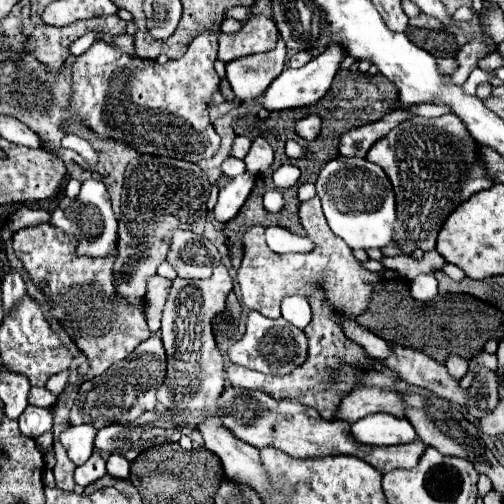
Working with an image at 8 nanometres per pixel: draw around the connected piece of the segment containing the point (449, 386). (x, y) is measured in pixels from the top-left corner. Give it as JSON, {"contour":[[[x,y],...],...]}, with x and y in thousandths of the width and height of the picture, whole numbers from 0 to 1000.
{"contour":[[[778,687],[778,690],[782,698],[758,714],[762,730],[778,734],[782,742],[790,742],[790,750],[798,750],[817,766],[845,770],[865,786],[905,798],[913,806],[925,802],[929,778],[913,774],[909,766],[913,754],[897,750],[881,722],[817,690],[802,690],[802,687]]]}

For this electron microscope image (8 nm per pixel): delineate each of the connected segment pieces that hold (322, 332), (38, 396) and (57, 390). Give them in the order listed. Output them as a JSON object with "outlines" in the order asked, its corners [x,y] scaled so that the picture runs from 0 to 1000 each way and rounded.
{"outlines":[[[[631,389],[599,401],[591,425],[611,472],[627,484],[627,492],[615,504],[544,504],[528,488],[524,452],[504,448],[484,468],[484,512],[472,532],[468,556],[480,571],[484,603],[524,627],[556,627],[556,599],[567,583],[603,583],[615,591],[623,631],[607,647],[615,687],[611,714],[567,746],[532,746],[484,726],[456,726],[448,738],[456,762],[468,770],[520,774],[552,794],[579,790],[599,798],[603,806],[631,813],[643,833],[659,833],[671,798],[694,778],[694,770],[714,766],[726,718],[722,690],[683,667],[671,635],[726,619],[730,591],[754,548],[746,540],[722,536],[718,524],[702,512],[690,484],[683,484],[683,476],[675,476],[651,452]]],[[[63,770],[56,778],[56,802],[67,802],[67,806],[83,806],[83,810],[99,810],[107,802],[111,786],[103,786],[91,770]]],[[[123,738],[123,742],[115,742],[115,746],[103,746],[99,754],[95,754],[95,762],[91,762],[91,770],[103,778],[103,782],[123,782],[123,774],[131,770],[131,762],[135,762],[135,738]]]]}

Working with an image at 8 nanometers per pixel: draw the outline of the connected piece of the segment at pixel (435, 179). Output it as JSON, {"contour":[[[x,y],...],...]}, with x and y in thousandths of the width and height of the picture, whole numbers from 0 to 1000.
{"contour":[[[881,226],[873,234],[821,230],[738,290],[726,313],[766,341],[786,381],[786,488],[802,504],[817,504],[825,492],[837,492],[841,500],[861,496],[869,460],[885,433],[933,389],[976,369],[976,357],[968,353],[960,325],[948,317],[948,306],[944,282],[929,266],[921,242],[913,242],[901,226]]]}

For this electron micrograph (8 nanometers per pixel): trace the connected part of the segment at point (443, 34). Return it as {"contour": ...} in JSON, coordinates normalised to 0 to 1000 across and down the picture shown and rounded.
{"contour":[[[810,56],[806,71],[825,83],[825,91],[857,103],[865,115],[901,115],[909,107],[905,75],[893,60],[845,60],[845,56]]]}

